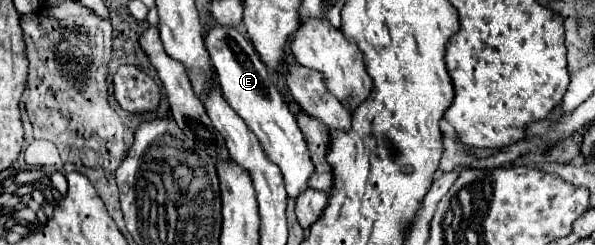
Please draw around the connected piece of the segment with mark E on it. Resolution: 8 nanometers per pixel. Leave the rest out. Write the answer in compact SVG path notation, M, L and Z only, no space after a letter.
M215 26L213 30L209 30L205 42L207 42L207 52L211 54L211 62L219 74L219 88L223 98L243 118L247 128L257 136L265 156L279 166L287 196L295 200L309 188L307 182L313 176L315 166L309 158L309 150L297 126L297 120L291 116L287 102L283 100L275 82L271 80L267 66L263 66L253 44L235 28Z

